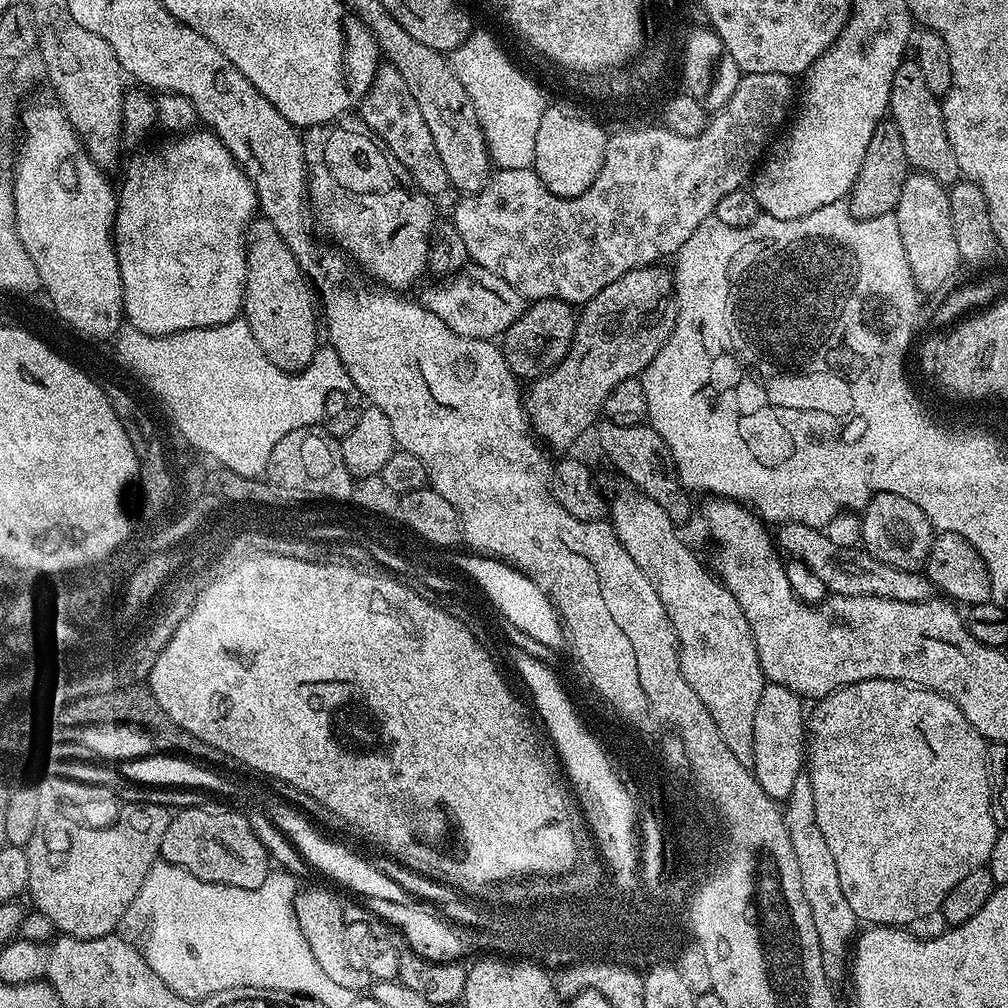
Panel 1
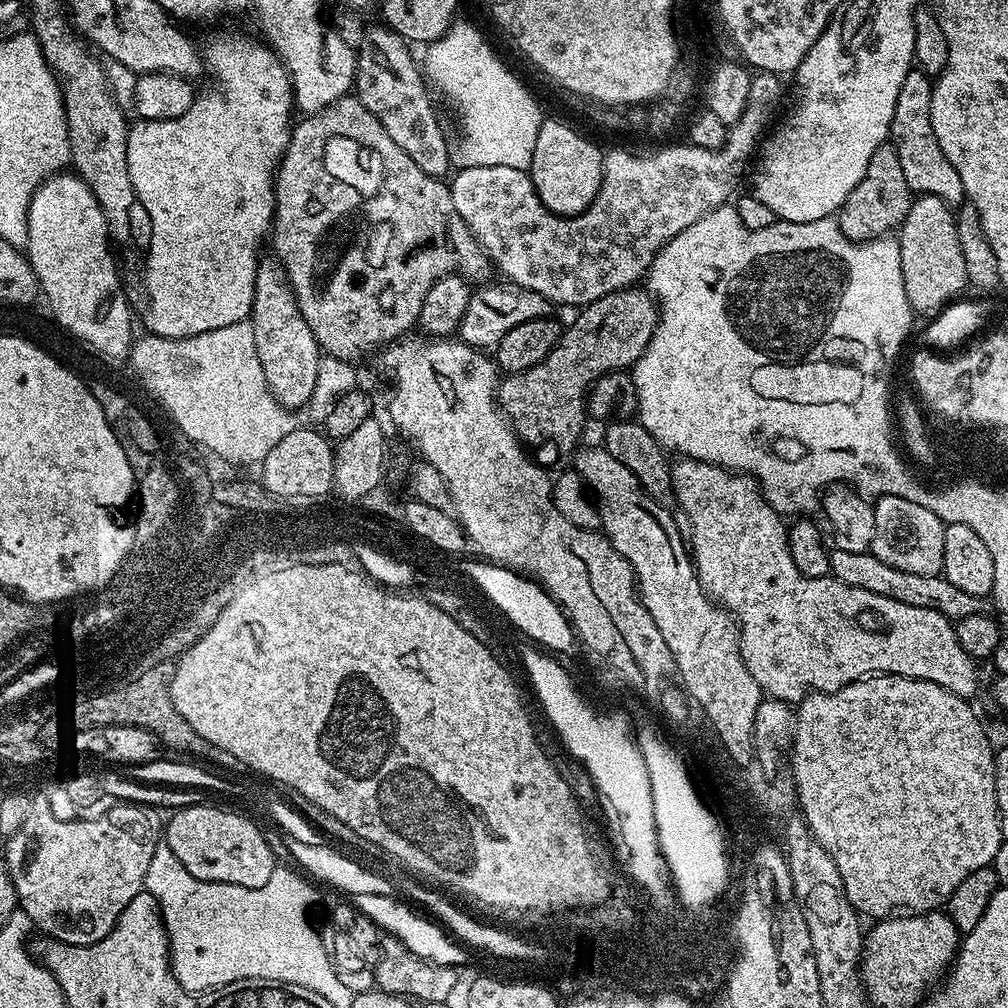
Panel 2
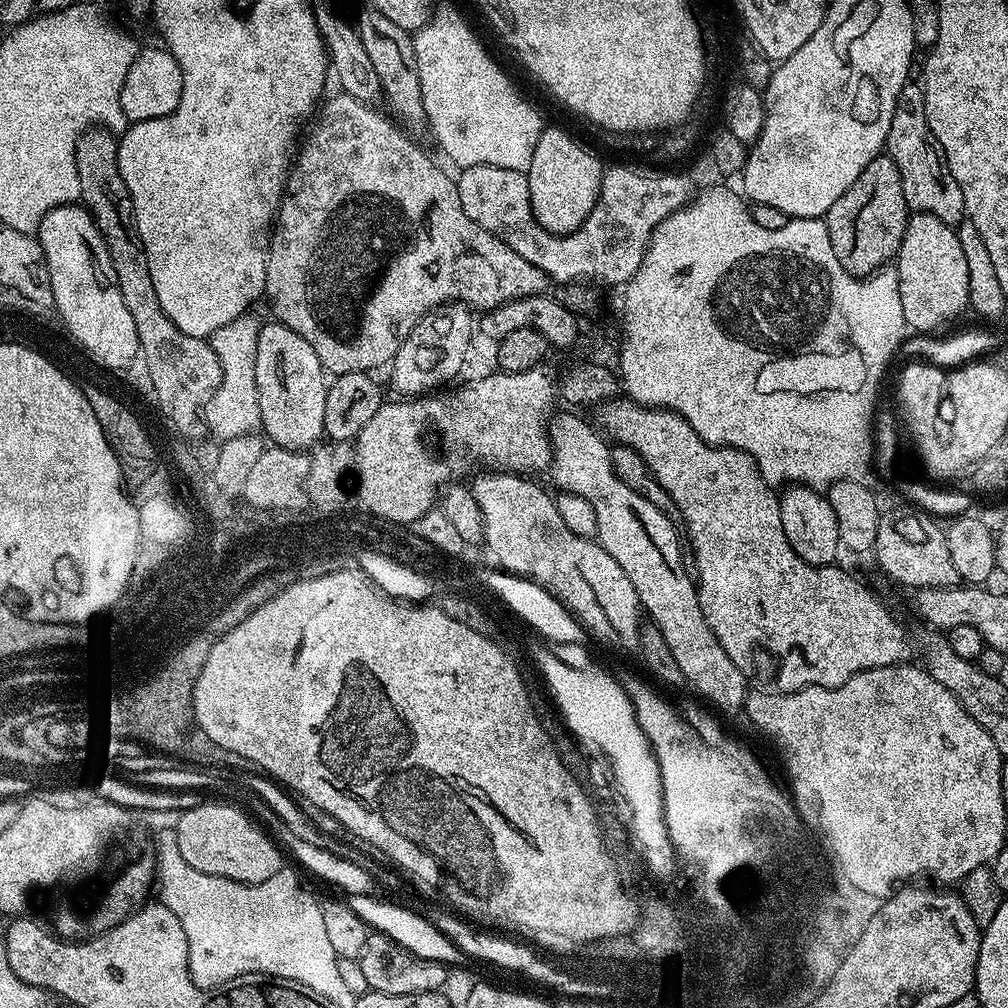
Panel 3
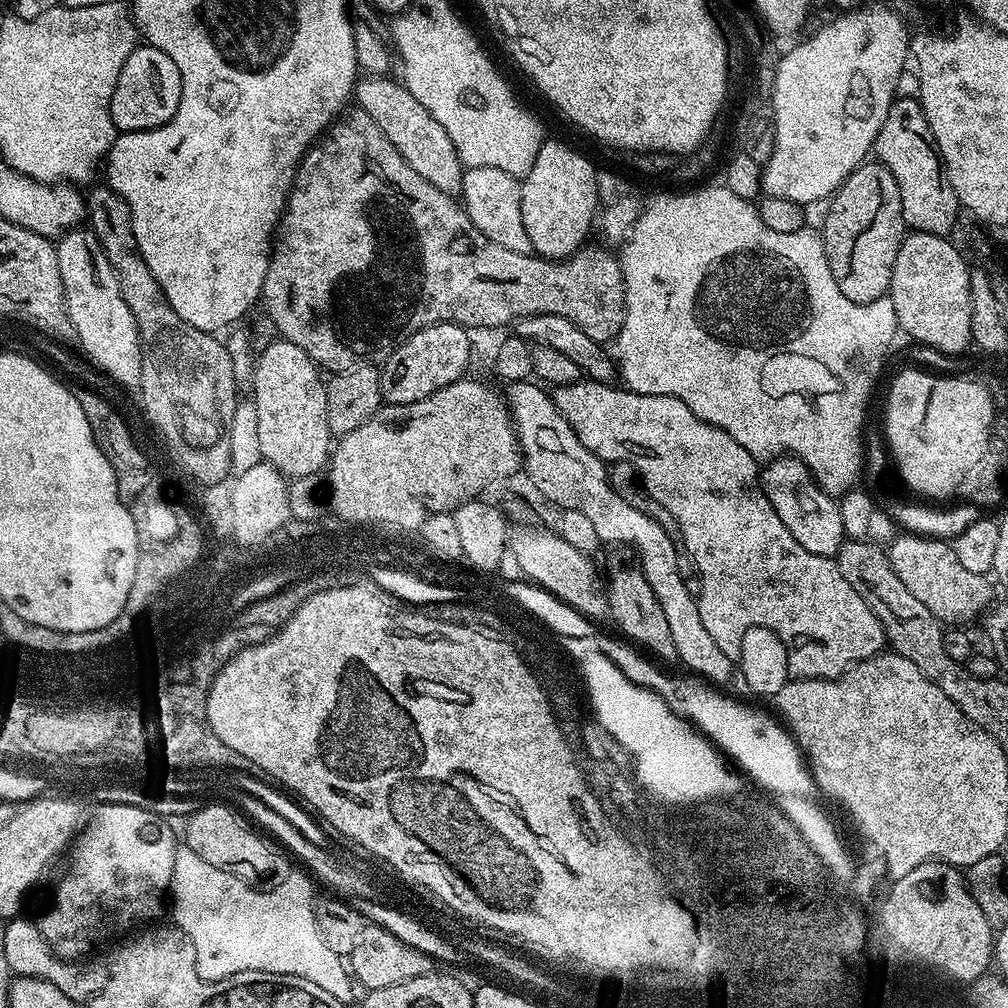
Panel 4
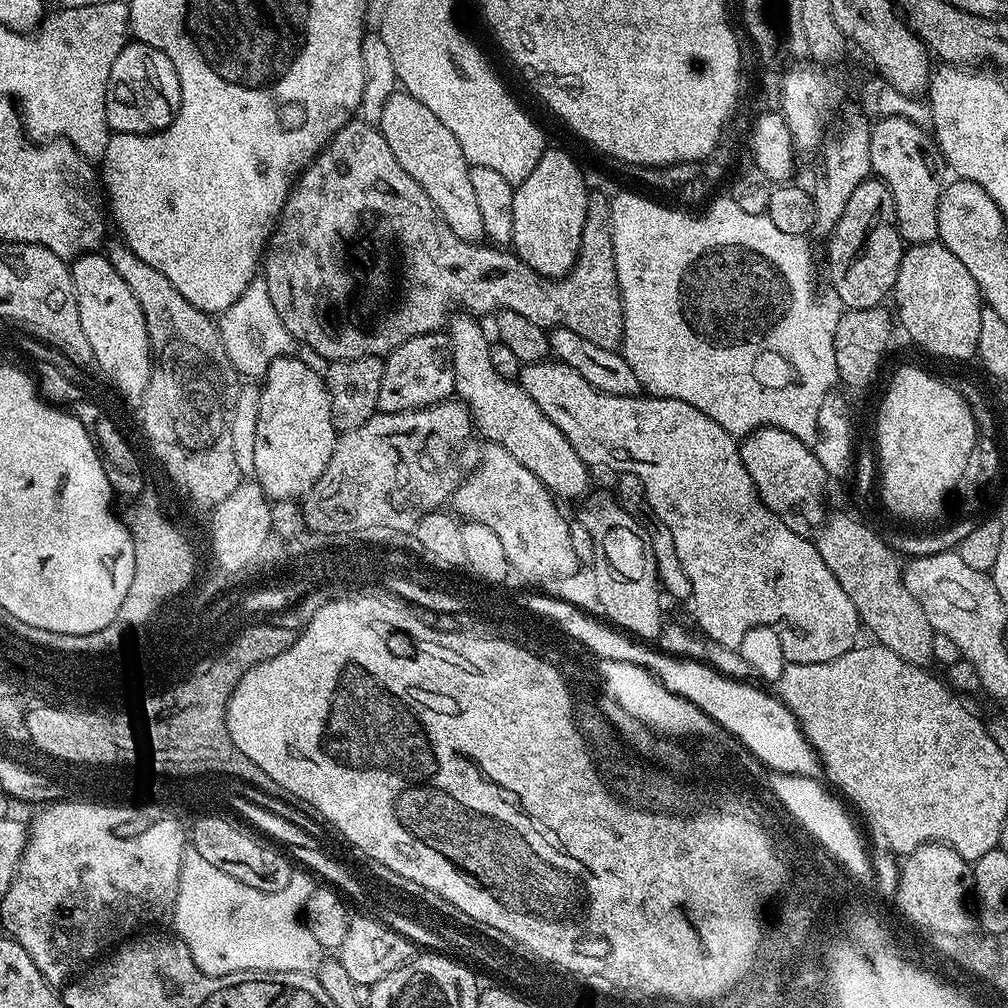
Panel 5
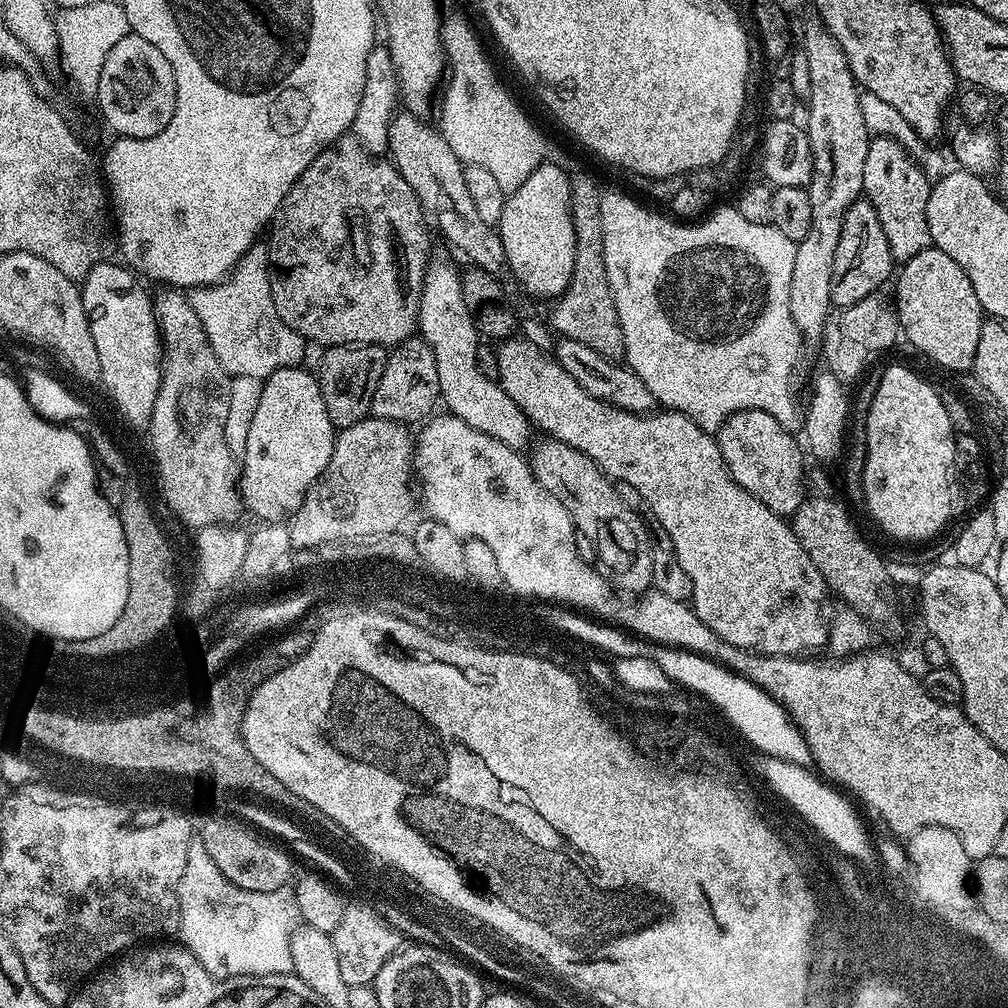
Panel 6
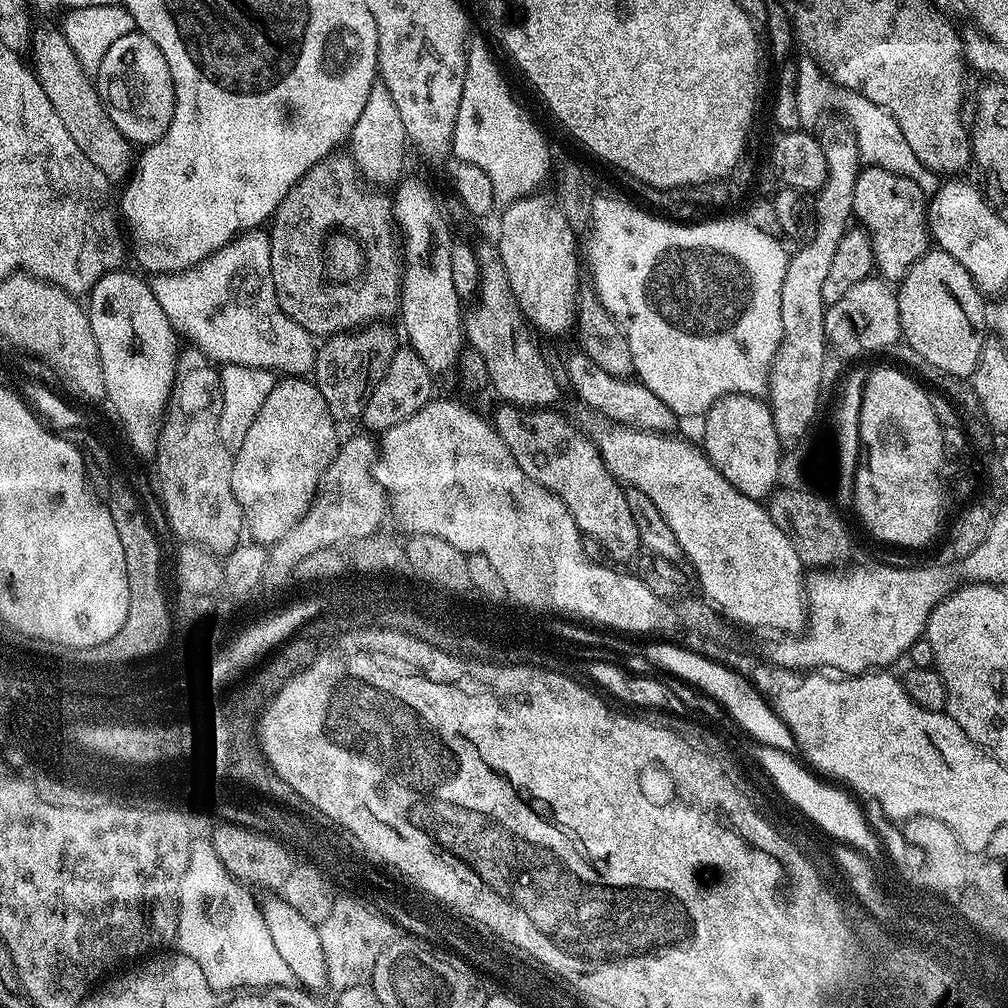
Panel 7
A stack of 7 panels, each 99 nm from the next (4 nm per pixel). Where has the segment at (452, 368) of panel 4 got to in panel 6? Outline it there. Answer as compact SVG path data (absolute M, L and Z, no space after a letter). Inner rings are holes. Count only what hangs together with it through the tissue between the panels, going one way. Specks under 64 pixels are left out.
M413 334L388 352L382 378L378 378L378 390L374 390L371 415L412 426L415 420L427 421L440 403L438 362L434 362L434 350L419 335Z

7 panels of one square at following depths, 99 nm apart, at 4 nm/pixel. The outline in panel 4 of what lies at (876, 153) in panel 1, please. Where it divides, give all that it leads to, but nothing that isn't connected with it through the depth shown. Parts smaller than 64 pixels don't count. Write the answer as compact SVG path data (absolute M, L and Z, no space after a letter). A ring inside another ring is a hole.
M879 162L859 164L840 183L826 207L828 213L822 227L824 249L834 282L838 282L838 290L842 290L842 294L855 304L874 302L888 296L894 262L898 262L898 250L906 235L902 194L898 194L894 174Z

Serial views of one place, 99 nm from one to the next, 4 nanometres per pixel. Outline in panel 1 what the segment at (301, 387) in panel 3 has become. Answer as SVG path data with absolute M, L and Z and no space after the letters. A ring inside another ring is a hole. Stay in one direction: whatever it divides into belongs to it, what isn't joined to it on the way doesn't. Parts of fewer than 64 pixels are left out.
M263 218L253 219L248 237L248 277L244 287L243 319L248 321L254 338L258 338L258 346L283 372L303 372L308 363L314 358L318 347L316 341L316 324L318 328L318 304L314 299L314 288L303 270L298 258L286 246L282 234L271 222Z

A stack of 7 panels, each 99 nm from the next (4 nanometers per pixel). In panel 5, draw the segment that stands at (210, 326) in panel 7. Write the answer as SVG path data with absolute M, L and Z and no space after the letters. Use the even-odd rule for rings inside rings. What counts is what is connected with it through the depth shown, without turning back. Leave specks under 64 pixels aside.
M253 278L243 294L226 311L219 313L218 327L230 362L244 378L263 377L278 357L289 355L293 351L292 335L286 330L286 326L282 326L282 318L278 318L278 310L274 310L274 302L270 302L270 294L263 278Z

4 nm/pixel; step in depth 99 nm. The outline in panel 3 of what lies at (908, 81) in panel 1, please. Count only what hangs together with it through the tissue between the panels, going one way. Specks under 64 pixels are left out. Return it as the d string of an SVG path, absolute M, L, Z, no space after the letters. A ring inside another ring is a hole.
M919 83L905 84L898 94L894 118L890 118L886 155L894 162L894 166L898 166L902 194L906 194L906 202L912 212L925 212L953 226L965 219L962 190L958 182L954 182L954 174L950 174L950 166L944 161L944 153L940 151L930 130L930 122L926 122L924 90Z

